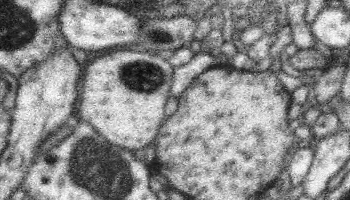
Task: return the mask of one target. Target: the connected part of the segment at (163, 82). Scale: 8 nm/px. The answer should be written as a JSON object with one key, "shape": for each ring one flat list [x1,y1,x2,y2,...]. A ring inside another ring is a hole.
{"shape":[[116,50,96,58,83,74,80,120,92,124,108,142,129,151,142,150,158,138,166,120,174,66,156,52]]}

